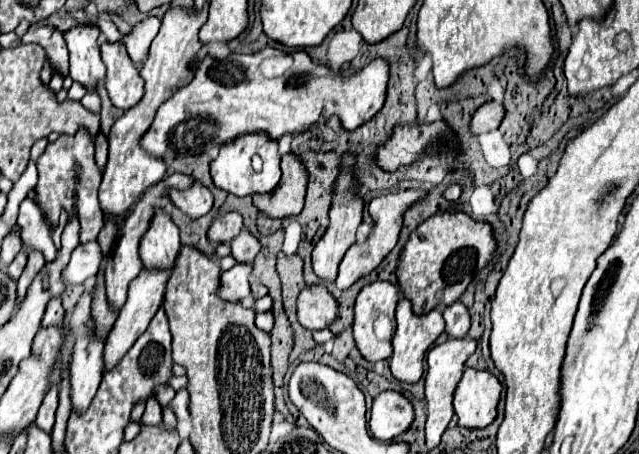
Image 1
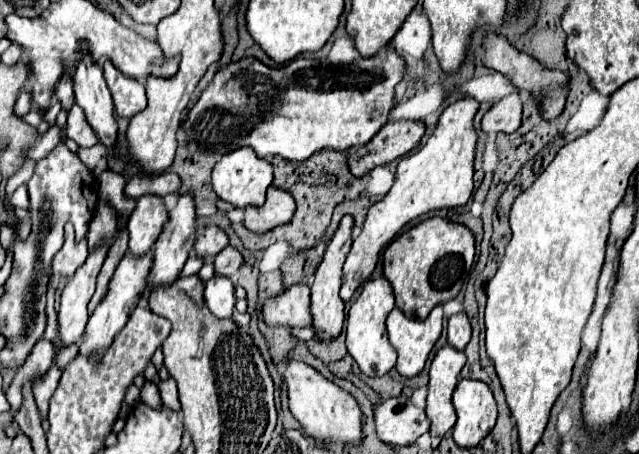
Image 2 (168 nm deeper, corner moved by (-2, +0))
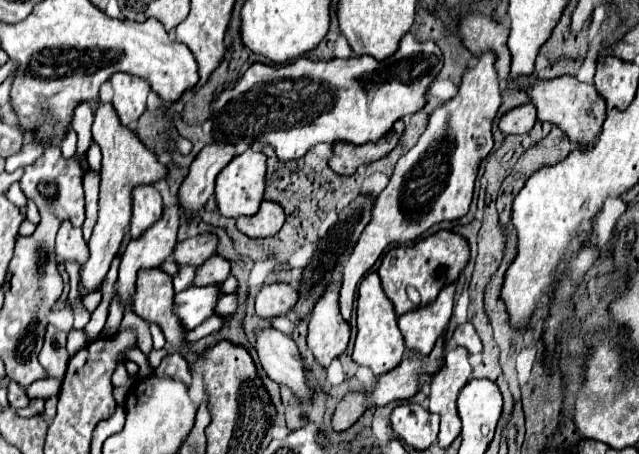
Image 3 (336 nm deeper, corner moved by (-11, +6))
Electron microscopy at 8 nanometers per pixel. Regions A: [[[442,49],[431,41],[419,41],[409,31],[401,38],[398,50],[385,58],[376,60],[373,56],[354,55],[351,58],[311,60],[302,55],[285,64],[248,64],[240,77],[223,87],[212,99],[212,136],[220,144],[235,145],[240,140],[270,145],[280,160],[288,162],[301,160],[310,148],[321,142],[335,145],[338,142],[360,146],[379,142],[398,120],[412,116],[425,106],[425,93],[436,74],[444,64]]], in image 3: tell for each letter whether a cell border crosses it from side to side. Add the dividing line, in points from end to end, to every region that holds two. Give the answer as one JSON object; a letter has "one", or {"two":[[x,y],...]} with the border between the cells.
{"A":"one"}

